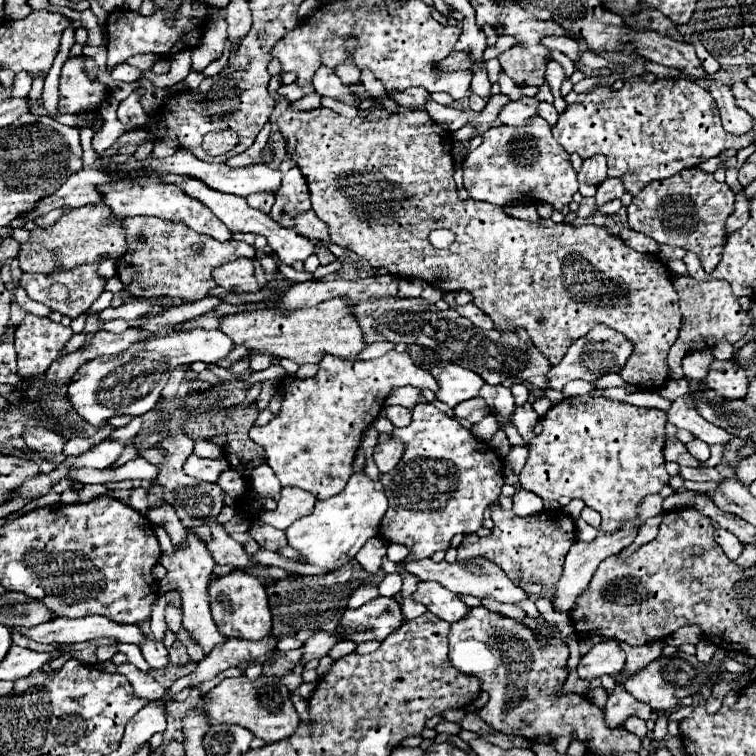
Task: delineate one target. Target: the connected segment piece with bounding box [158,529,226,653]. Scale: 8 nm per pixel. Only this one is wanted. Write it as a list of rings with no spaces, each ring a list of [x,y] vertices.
[[[188,529],[186,541],[174,549],[170,559],[162,559],[162,565],[166,567],[168,573],[164,579],[158,581],[158,587],[162,591],[166,591],[166,589],[178,589],[180,591],[182,611],[184,611],[182,623],[184,623],[184,627],[190,627],[190,635],[194,635],[194,639],[198,639],[198,645],[208,653],[214,645],[222,643],[222,639],[226,639],[226,637],[218,631],[218,627],[210,615],[210,601],[208,601],[206,589],[208,589],[208,583],[212,579],[212,569],[216,563],[214,563],[210,551],[206,549],[204,539],[200,539],[194,531]]]

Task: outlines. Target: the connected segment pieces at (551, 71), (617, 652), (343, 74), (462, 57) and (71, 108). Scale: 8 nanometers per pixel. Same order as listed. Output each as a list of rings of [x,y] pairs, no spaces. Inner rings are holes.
[[[548,61],[548,67],[546,67],[546,81],[550,83],[550,89],[552,89],[554,97],[556,97],[556,101],[562,99],[562,97],[560,97],[560,85],[562,85],[562,81],[564,81],[564,69],[562,69],[560,63]]]
[[[604,641],[594,645],[578,663],[578,675],[584,681],[594,681],[602,675],[616,675],[626,661],[626,653],[616,641]]]
[[[346,59],[342,65],[338,65],[336,75],[342,79],[344,85],[350,85],[350,87],[360,83],[360,69],[352,63],[352,59]]]
[[[454,51],[450,57],[446,57],[440,67],[444,69],[470,69],[470,61],[466,59],[466,53],[462,51]]]
[[[86,55],[66,59],[60,73],[60,113],[98,111],[100,105],[110,97],[110,89],[84,71],[86,61]]]

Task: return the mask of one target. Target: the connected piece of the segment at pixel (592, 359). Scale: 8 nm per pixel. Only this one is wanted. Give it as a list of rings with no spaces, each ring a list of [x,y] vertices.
[[[598,323],[588,335],[580,337],[574,345],[570,345],[568,353],[564,355],[564,359],[558,365],[552,365],[552,369],[546,373],[546,375],[550,375],[548,389],[562,391],[564,385],[572,379],[584,379],[584,381],[594,383],[598,377],[602,377],[606,373],[618,373],[622,369],[622,365],[626,363],[626,359],[630,357],[630,351],[632,351],[632,347],[622,333]]]

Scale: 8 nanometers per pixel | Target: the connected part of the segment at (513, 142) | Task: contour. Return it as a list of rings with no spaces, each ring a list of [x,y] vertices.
[[[540,117],[528,119],[522,127],[500,125],[488,129],[482,135],[482,145],[474,149],[466,161],[464,169],[464,189],[472,199],[488,201],[494,205],[508,205],[518,201],[528,203],[550,203],[556,211],[570,205],[572,195],[578,191],[576,171],[570,163],[570,155],[552,137],[552,127]]]

